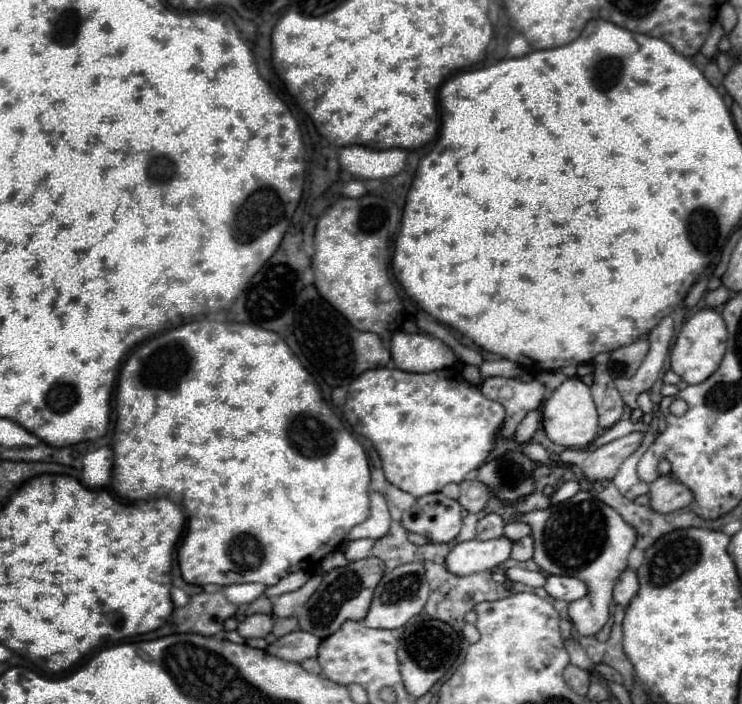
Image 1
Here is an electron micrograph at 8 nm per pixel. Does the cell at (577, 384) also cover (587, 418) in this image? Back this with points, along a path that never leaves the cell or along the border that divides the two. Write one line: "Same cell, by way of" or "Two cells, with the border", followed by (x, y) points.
Same cell, by way of (586, 401)

